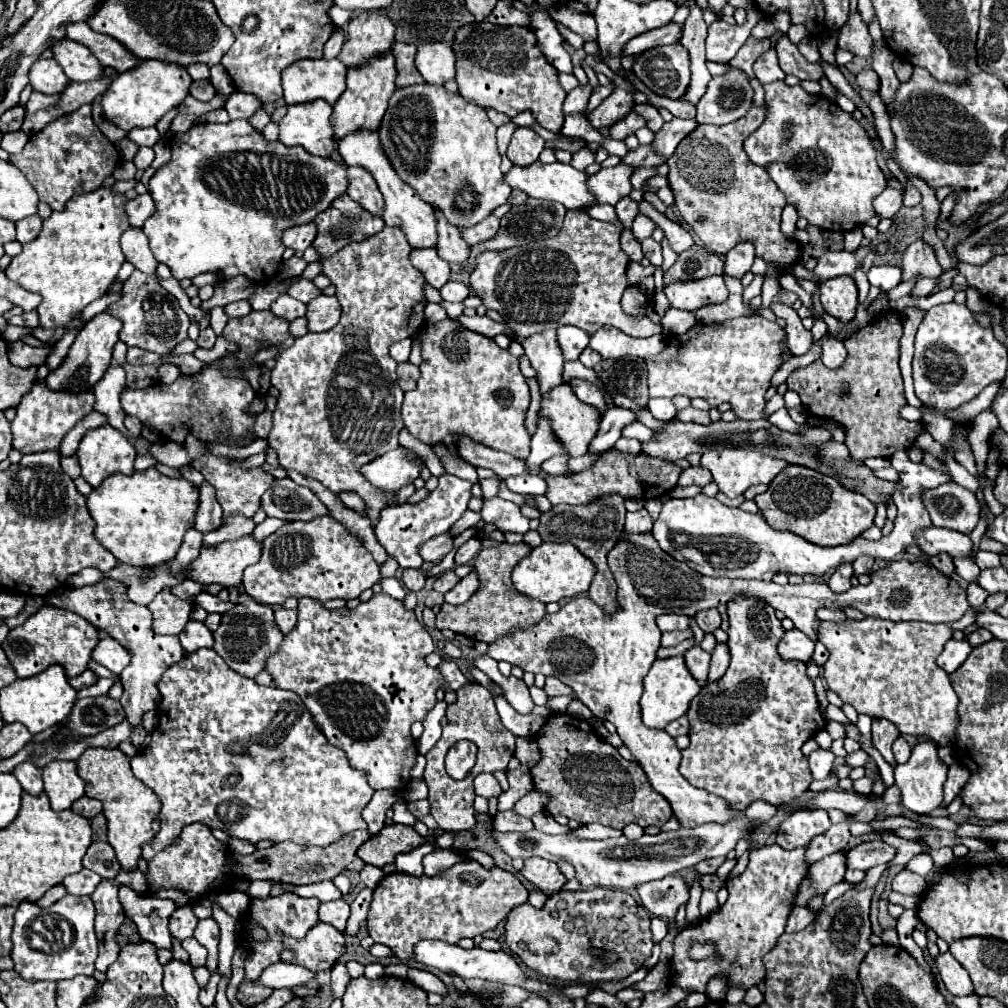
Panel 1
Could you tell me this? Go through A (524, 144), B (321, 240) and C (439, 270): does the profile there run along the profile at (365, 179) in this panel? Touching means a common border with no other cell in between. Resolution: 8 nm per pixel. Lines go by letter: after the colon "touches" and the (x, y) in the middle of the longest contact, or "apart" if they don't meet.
A: apart
B: touches (362, 206)
C: apart

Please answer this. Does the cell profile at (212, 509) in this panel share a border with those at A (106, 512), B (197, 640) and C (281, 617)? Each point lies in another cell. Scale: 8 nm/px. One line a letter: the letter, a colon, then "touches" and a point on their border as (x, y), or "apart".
A: touches (197, 509)
B: apart
C: apart

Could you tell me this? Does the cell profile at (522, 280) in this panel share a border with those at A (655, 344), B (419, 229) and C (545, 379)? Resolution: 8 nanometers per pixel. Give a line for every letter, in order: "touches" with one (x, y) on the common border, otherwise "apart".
A: touches (624, 331)
B: apart
C: touches (537, 333)

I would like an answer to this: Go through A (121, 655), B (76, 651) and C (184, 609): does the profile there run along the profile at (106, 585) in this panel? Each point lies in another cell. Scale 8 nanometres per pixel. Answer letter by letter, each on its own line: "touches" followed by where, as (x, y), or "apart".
A: touches (122, 646)
B: touches (76, 614)
C: touches (152, 625)

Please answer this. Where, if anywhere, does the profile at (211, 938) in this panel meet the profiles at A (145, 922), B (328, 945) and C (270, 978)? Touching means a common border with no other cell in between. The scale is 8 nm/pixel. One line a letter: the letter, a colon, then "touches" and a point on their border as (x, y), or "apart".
A: apart
B: apart
C: apart

